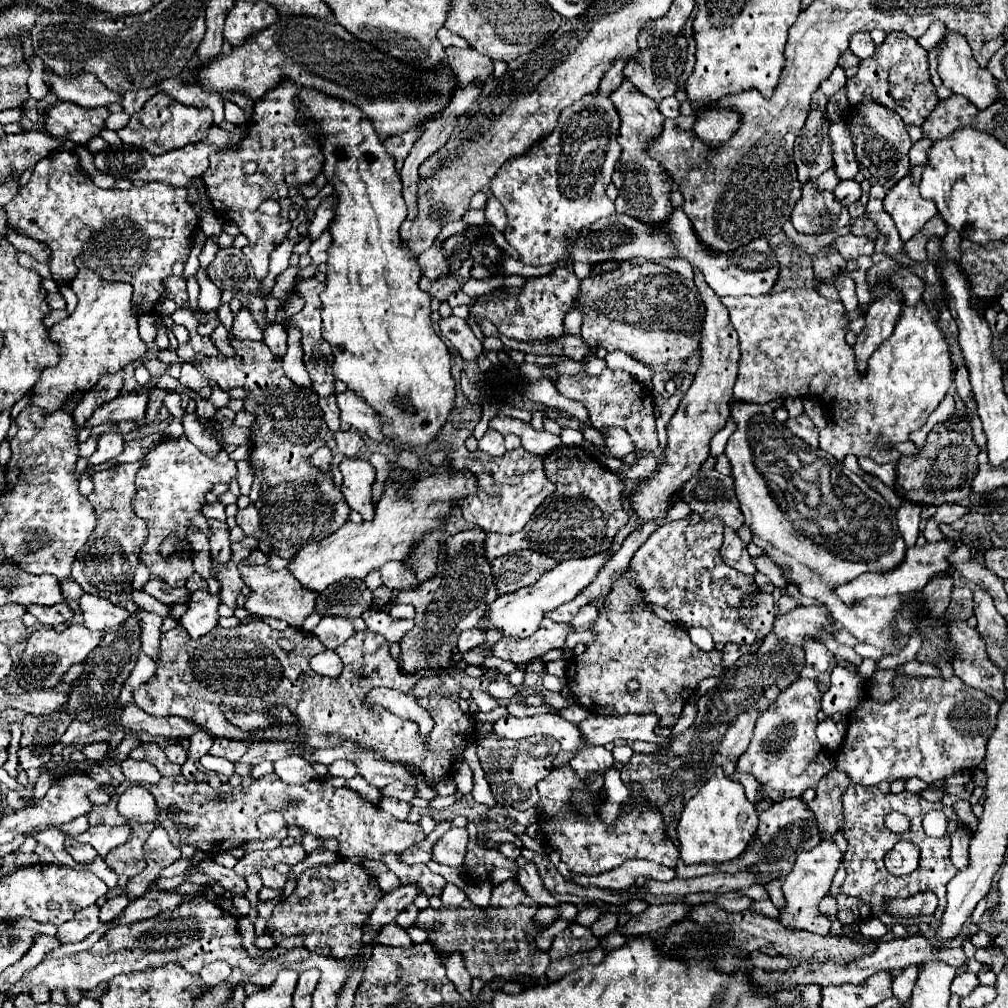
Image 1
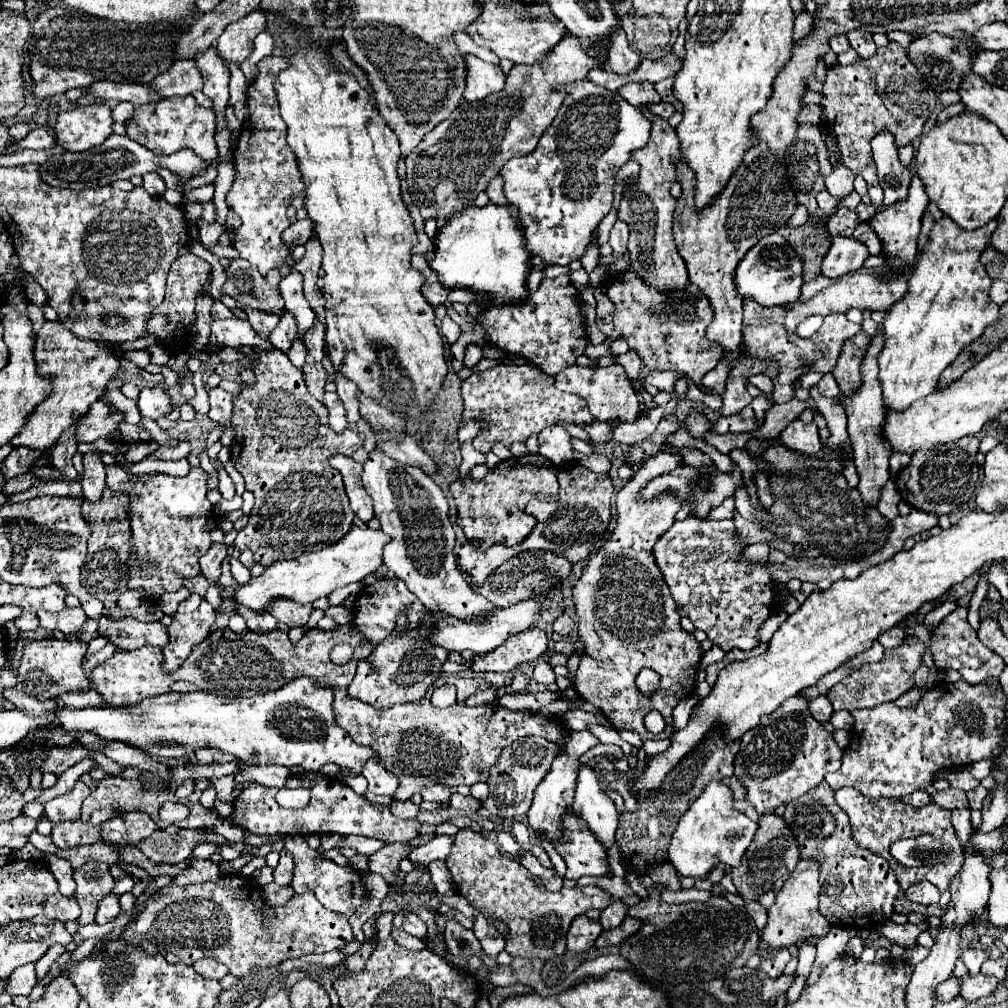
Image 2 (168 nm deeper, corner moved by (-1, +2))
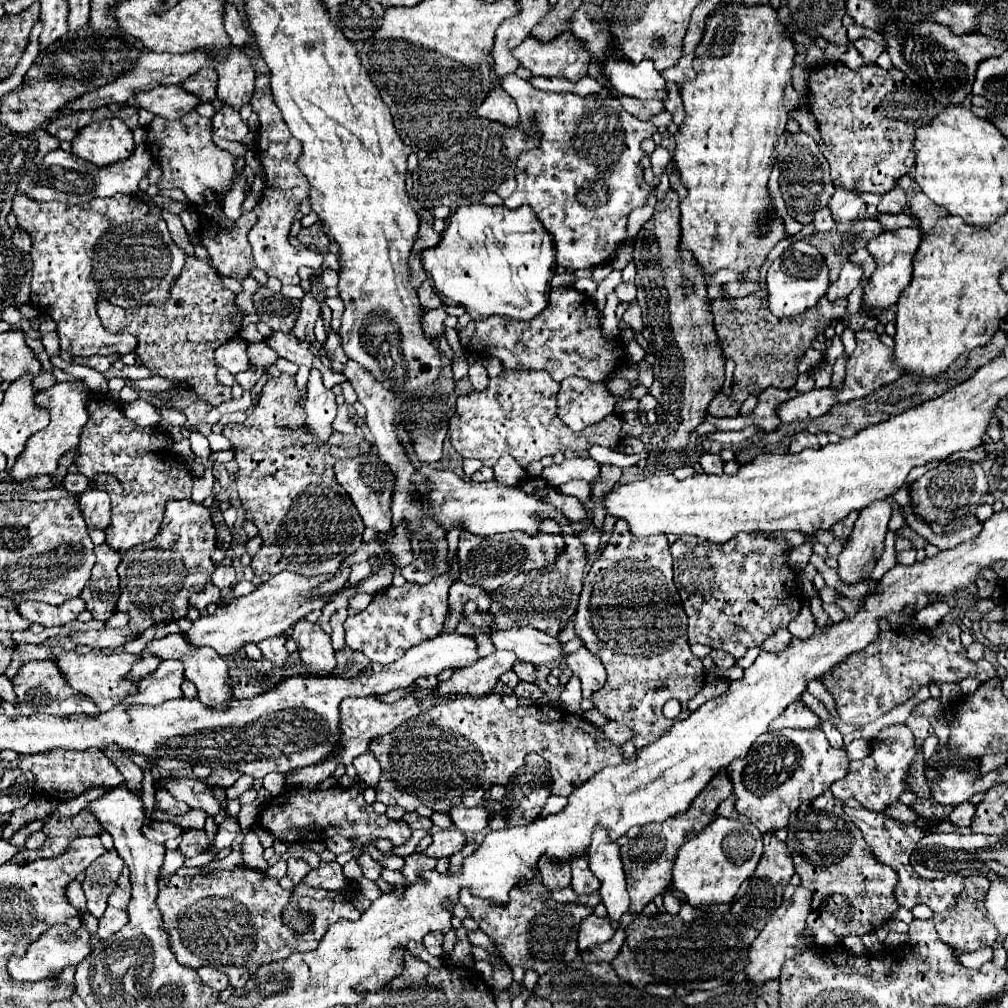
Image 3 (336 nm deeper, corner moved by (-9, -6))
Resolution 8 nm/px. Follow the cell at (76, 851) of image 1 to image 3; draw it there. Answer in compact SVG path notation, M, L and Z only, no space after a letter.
M84 809L76 817L48 817L44 821L44 833L46 833L46 845L44 845L44 857L58 857L66 847L70 847L70 839L78 837L100 837L104 833L104 827L98 819L94 819L94 813Z

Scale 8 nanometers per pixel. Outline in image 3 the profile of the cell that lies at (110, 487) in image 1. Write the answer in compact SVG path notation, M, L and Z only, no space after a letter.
M108 543L96 545L96 565L92 569L90 583L84 587L80 599L86 603L86 609L94 615L94 619L106 621L114 615L116 603L120 599L120 579L118 579L118 565L120 553L114 551Z

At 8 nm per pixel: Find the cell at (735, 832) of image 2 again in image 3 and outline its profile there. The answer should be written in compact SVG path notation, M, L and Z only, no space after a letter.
M714 817L698 835L690 835L678 849L678 857L672 873L672 887L686 895L692 907L710 903L732 903L738 887L754 873L762 847L762 833L752 823L740 823L738 819Z

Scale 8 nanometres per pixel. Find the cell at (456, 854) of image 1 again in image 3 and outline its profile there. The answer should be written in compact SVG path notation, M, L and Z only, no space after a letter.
M410 855L410 857L406 859L406 863L404 863L402 873L408 877L410 883L416 883L416 881L418 881L418 875L420 875L422 871L430 871L430 869L436 867L436 861L438 861L438 859L430 859L430 857L424 859L424 857L418 857L418 855Z

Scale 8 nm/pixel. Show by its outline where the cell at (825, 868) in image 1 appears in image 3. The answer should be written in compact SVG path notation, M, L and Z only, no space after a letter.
M800 885L800 887L796 887L796 891L792 895L790 905L780 905L774 911L772 919L766 923L766 927L760 931L760 935L750 945L750 953L748 953L750 961L746 965L746 973L748 973L750 981L760 985L768 979L778 979L784 961L794 959L794 955L798 955L798 951L806 951L806 947L810 947L812 935L806 935L806 939L800 939L800 933L804 933L808 929L808 925L806 925L808 913L810 913L810 891L806 891L806 887Z

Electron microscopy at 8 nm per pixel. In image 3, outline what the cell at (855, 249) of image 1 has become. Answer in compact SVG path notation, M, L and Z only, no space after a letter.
M846 261L842 265L842 271L840 271L840 277L838 281L830 283L830 291L826 293L826 297L830 301L836 301L836 299L842 299L842 297L848 297L862 281L862 265L860 263L854 263L854 261Z

